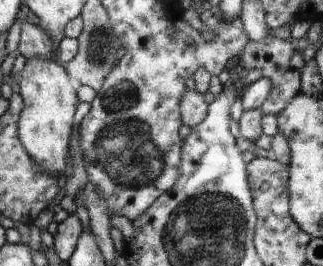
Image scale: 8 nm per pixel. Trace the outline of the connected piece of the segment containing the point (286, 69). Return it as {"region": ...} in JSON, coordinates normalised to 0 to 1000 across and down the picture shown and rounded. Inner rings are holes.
{"region":[[[833,128],[833,143],[820,143],[802,165],[789,150],[771,150],[737,211],[746,233],[752,233],[752,256],[759,263],[774,271],[783,259],[808,259],[814,289],[839,301],[836,357],[827,361],[824,383],[811,391],[805,410],[817,429],[845,429],[851,436],[870,429],[889,402],[889,391],[932,338],[932,271],[944,226],[938,218],[938,195],[920,188],[916,158],[907,147],[901,154],[861,147],[842,128]]]}

